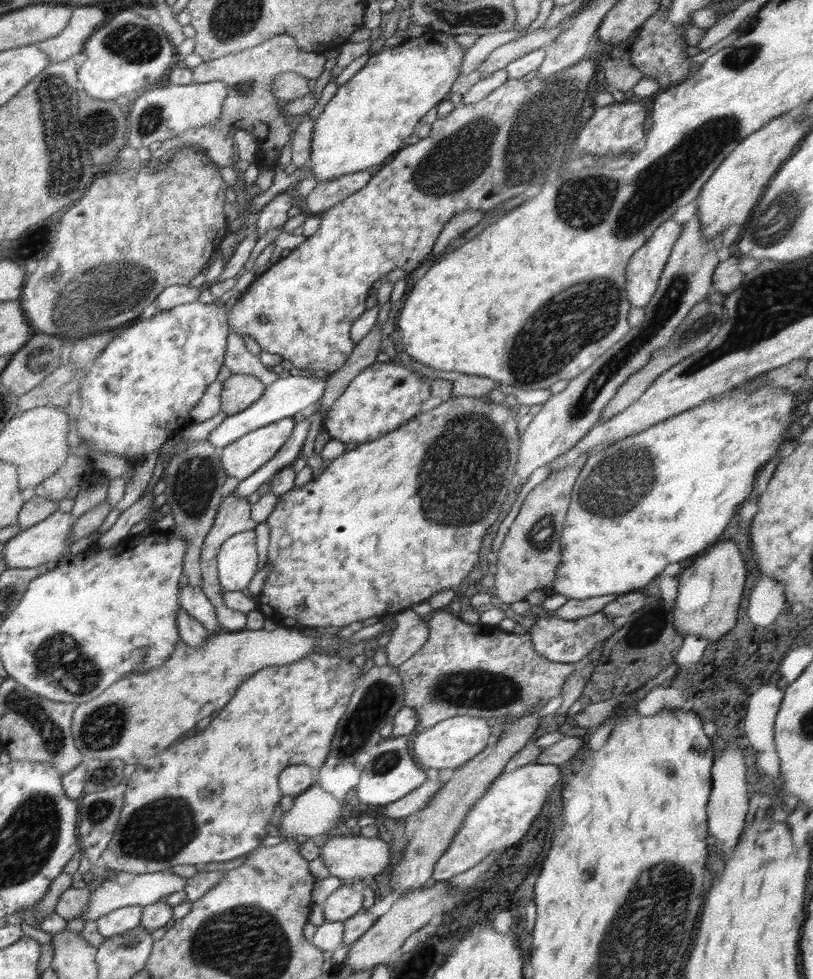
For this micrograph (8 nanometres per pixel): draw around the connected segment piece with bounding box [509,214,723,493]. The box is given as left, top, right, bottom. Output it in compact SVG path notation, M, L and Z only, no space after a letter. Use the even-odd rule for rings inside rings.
M694 214L687 225L683 224L680 238L675 242L668 262L659 278L659 285L645 309L644 321L629 331L608 351L598 357L576 378L571 378L560 393L550 397L542 409L534 415L520 437L514 482L510 492L520 492L536 468L551 463L561 454L568 452L599 420L602 410L637 370L650 360L656 349L664 349L671 341L675 330L696 303L712 292L712 275L719 264L716 252L722 245L722 234L709 240L701 238L700 215Z

